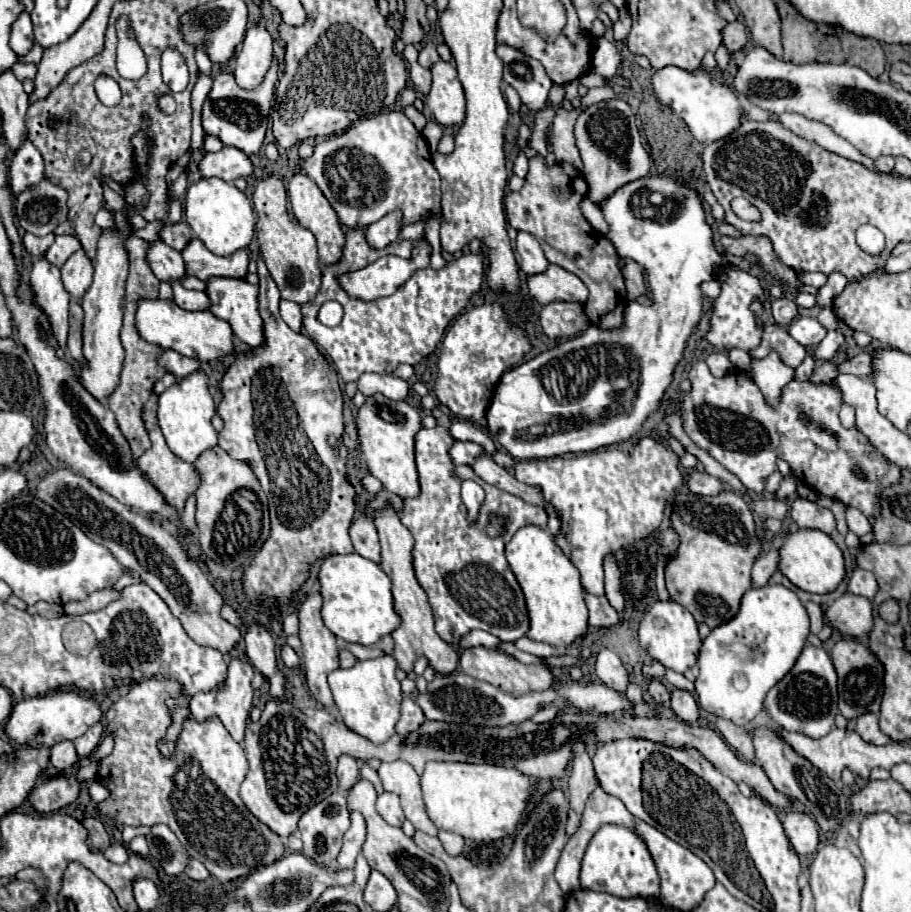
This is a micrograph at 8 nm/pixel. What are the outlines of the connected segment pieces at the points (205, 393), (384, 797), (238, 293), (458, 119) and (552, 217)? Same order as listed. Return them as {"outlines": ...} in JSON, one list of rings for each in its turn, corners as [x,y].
{"outlines":[[[[197,370],[189,374],[187,378],[181,378],[175,386],[167,388],[159,396],[159,408],[157,408],[157,420],[163,430],[163,436],[167,440],[169,450],[179,456],[181,460],[193,464],[203,450],[209,450],[217,444],[217,432],[211,426],[211,418],[215,414],[215,404],[209,394],[209,378],[203,370]]],[[[391,792],[379,794],[377,812],[379,812],[391,826],[401,826],[403,820],[405,820],[403,810],[401,810],[401,806],[399,806],[399,796],[397,796],[397,794],[391,794]]],[[[211,278],[205,288],[211,302],[209,310],[217,318],[231,322],[235,336],[251,348],[263,344],[263,320],[257,312],[257,290],[259,286],[233,278]]],[[[437,62],[431,68],[431,74],[433,74],[433,86],[431,86],[429,98],[425,102],[427,102],[429,110],[433,112],[435,120],[439,124],[443,124],[443,126],[457,126],[457,124],[461,124],[463,118],[465,118],[465,96],[463,96],[461,82],[457,80],[455,66],[451,66],[449,62]]],[[[543,156],[531,158],[525,186],[519,192],[509,192],[505,196],[505,216],[515,230],[525,230],[537,238],[545,252],[545,258],[551,264],[565,268],[585,282],[585,286],[589,288],[589,298],[583,308],[589,324],[599,326],[601,330],[611,330],[623,326],[627,290],[623,274],[617,266],[619,256],[613,244],[599,232],[593,232],[593,228],[579,210],[579,202],[585,198],[585,194],[587,182],[583,180],[579,170],[565,162],[547,166]]]]}

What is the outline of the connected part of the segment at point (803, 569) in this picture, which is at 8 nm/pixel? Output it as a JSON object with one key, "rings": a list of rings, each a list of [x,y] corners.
{"rings":[[[801,528],[801,530],[789,532],[785,536],[785,542],[779,550],[779,572],[805,592],[827,594],[827,592],[835,590],[837,584],[843,580],[845,564],[843,564],[841,550],[825,532]]]}

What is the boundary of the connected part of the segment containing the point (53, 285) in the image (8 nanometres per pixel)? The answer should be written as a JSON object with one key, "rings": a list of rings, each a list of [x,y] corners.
{"rings":[[[43,258],[35,262],[29,272],[29,288],[33,294],[35,306],[43,310],[51,322],[51,330],[55,340],[61,344],[59,358],[65,356],[65,340],[67,340],[67,316],[69,316],[69,294],[63,288],[61,274],[57,266],[51,266]]]}

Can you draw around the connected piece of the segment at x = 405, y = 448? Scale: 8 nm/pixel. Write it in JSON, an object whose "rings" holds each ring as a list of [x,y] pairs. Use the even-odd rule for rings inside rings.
{"rings":[[[373,394],[359,408],[355,426],[357,426],[359,444],[361,444],[361,452],[365,456],[367,468],[377,480],[381,480],[383,488],[401,498],[417,496],[419,482],[417,482],[417,468],[415,468],[415,456],[413,456],[413,438],[421,428],[419,412],[407,402],[395,402],[395,400],[383,398],[383,394]]]}

